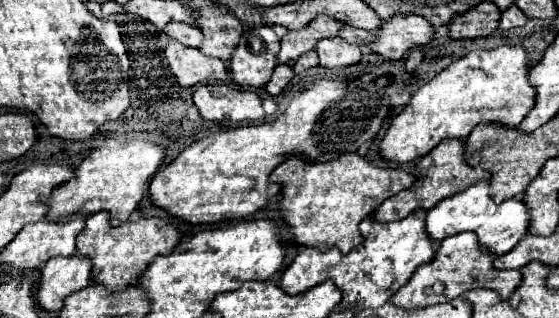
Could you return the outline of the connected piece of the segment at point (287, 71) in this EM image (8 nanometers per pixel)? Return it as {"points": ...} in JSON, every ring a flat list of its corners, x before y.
{"points":[[278,65,274,69,274,75,270,79,270,83,266,85,266,91,270,95,280,95,284,91,284,87,290,83,290,79,294,77,294,71,290,65]]}

